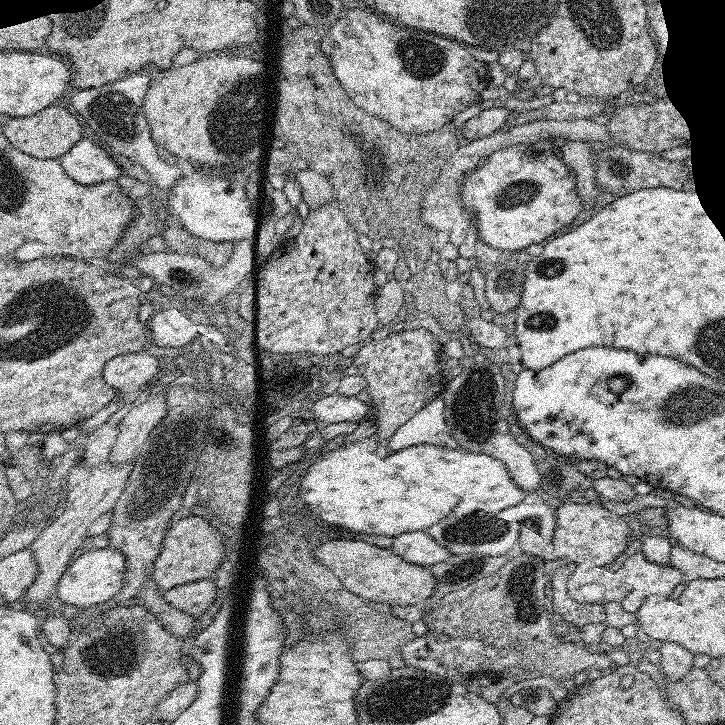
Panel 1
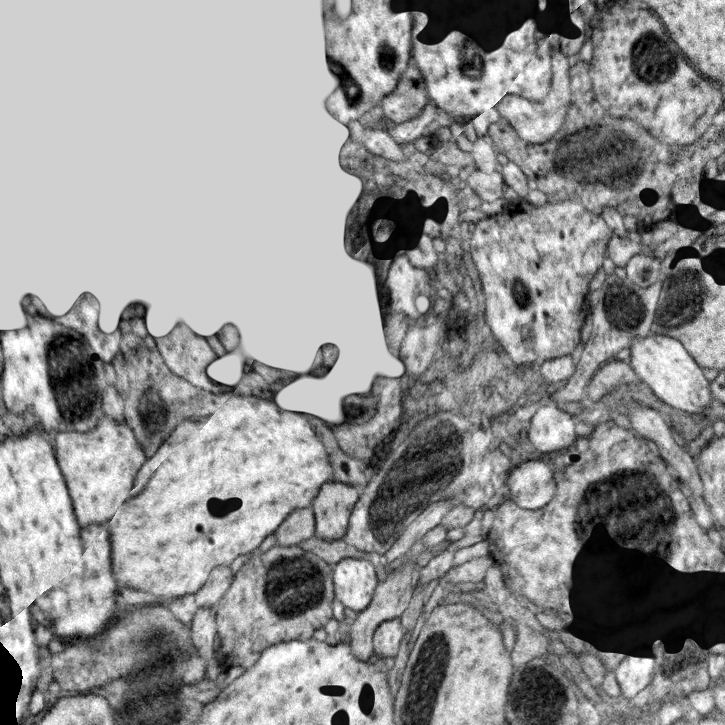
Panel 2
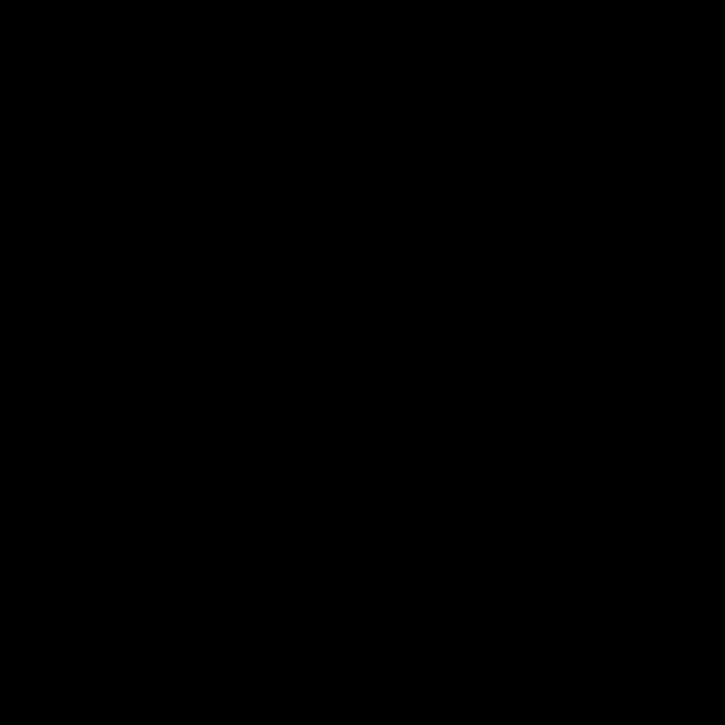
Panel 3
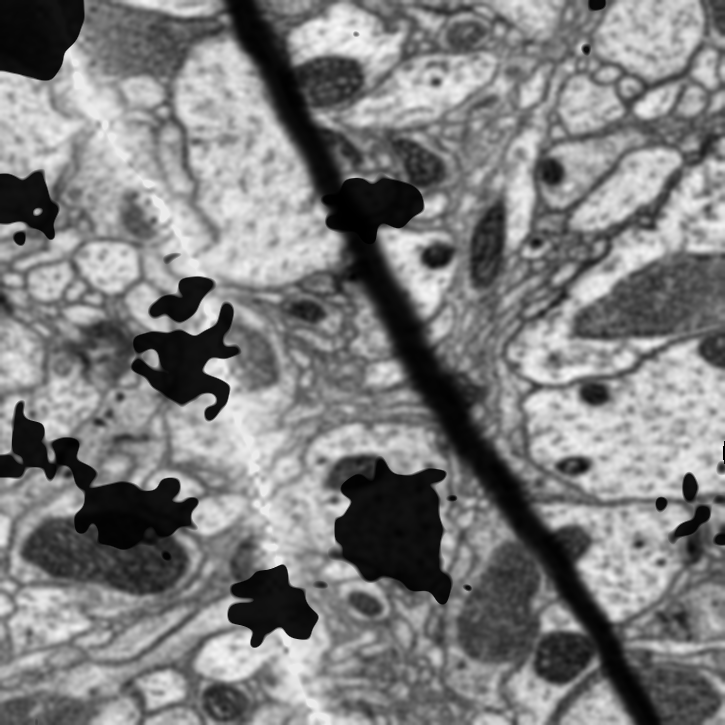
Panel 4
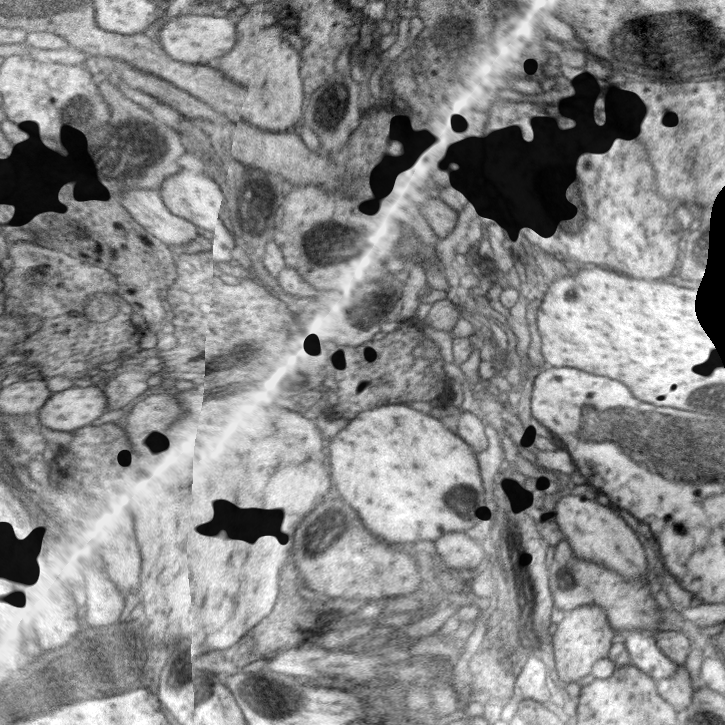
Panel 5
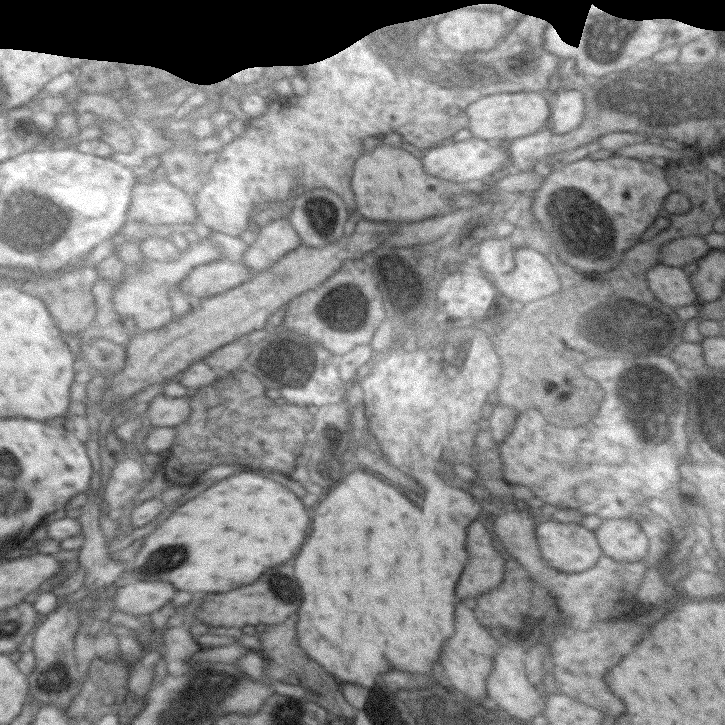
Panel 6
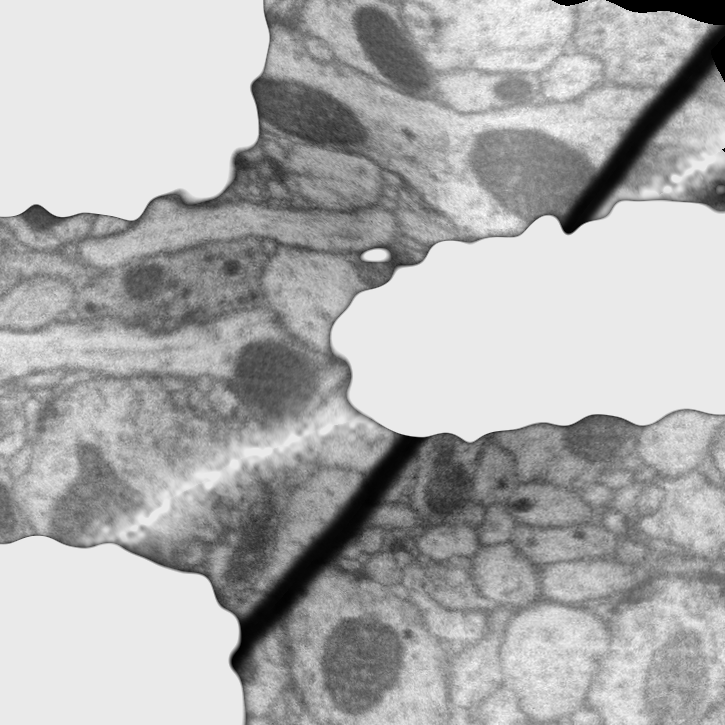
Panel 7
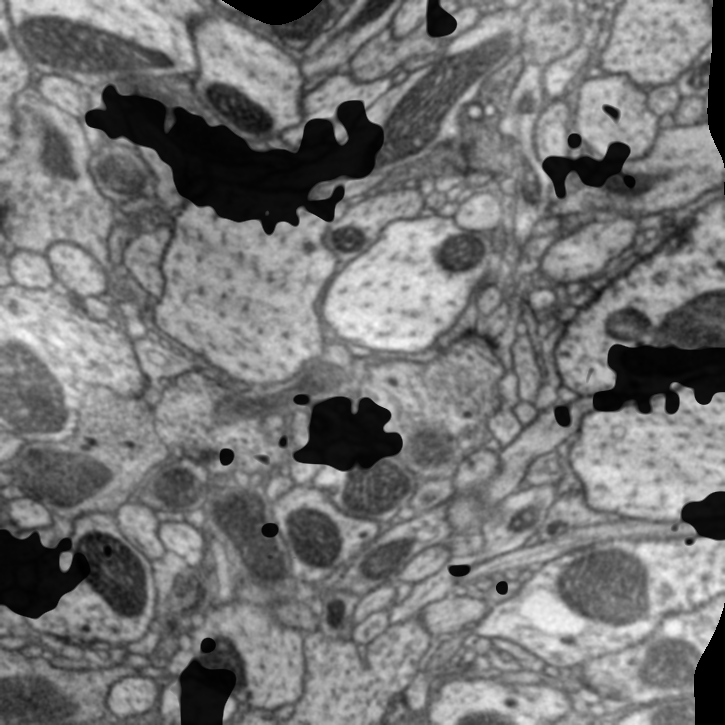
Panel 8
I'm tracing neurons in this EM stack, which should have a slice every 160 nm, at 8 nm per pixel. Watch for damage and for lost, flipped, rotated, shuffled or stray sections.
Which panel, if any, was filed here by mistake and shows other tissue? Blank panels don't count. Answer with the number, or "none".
7

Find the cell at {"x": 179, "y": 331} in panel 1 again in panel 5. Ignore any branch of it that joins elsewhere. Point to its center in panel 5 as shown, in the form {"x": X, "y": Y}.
{"x": 204, "y": 203}

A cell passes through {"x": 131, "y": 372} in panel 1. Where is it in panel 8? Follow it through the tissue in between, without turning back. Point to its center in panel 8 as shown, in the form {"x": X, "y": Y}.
{"x": 139, "y": 523}

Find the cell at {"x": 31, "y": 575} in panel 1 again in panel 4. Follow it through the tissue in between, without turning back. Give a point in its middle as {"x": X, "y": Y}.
{"x": 49, "y": 283}

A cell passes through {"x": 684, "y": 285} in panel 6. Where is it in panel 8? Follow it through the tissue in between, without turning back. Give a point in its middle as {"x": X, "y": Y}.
{"x": 30, "y": 514}

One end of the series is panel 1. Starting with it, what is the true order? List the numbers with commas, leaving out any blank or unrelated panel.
1, 2, 4, 5, 6, 8

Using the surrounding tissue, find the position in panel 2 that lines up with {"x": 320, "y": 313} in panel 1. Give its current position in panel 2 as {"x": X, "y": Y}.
{"x": 517, "y": 278}

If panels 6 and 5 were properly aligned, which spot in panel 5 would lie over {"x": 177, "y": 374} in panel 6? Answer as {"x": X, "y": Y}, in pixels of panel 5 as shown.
{"x": 465, "y": 306}

